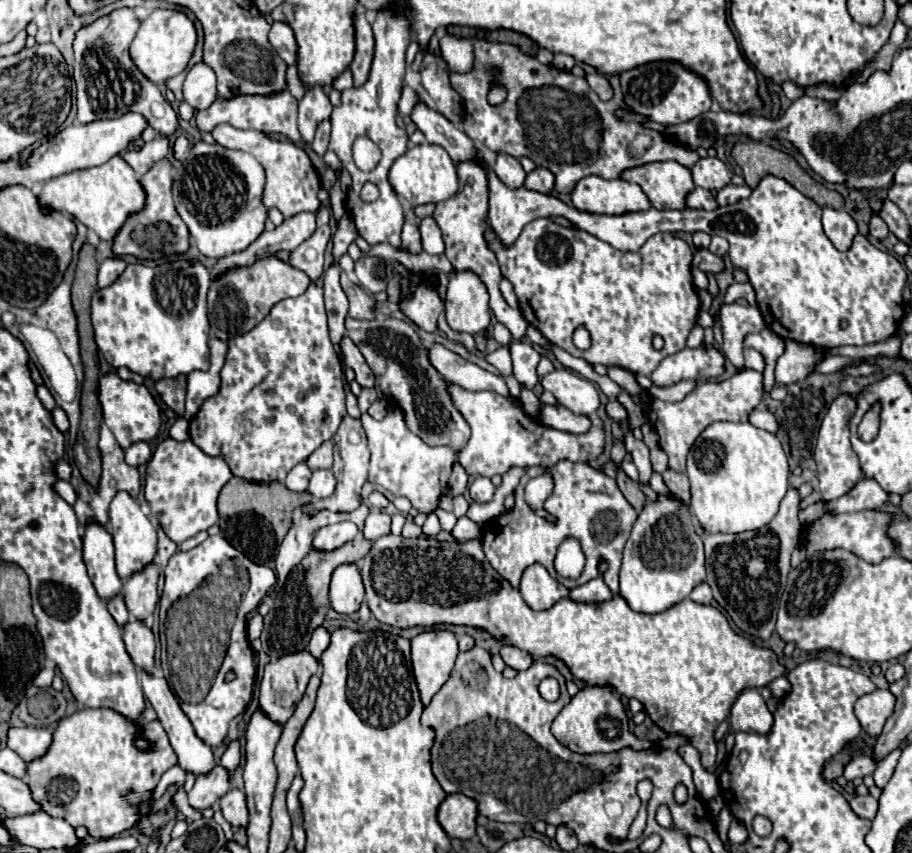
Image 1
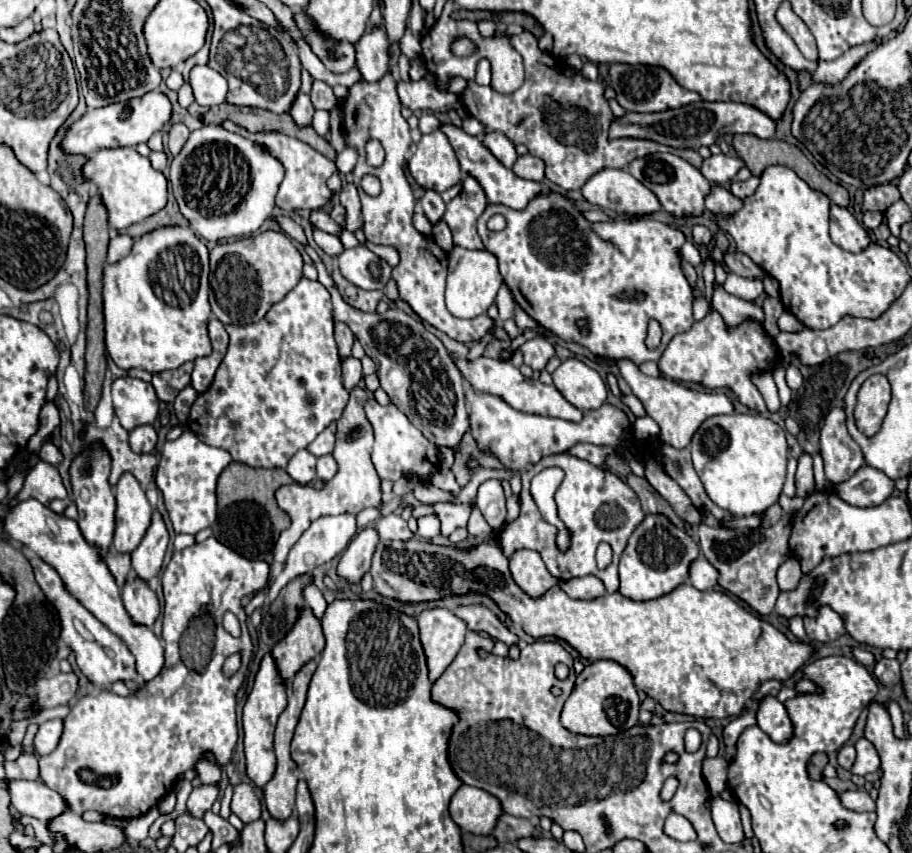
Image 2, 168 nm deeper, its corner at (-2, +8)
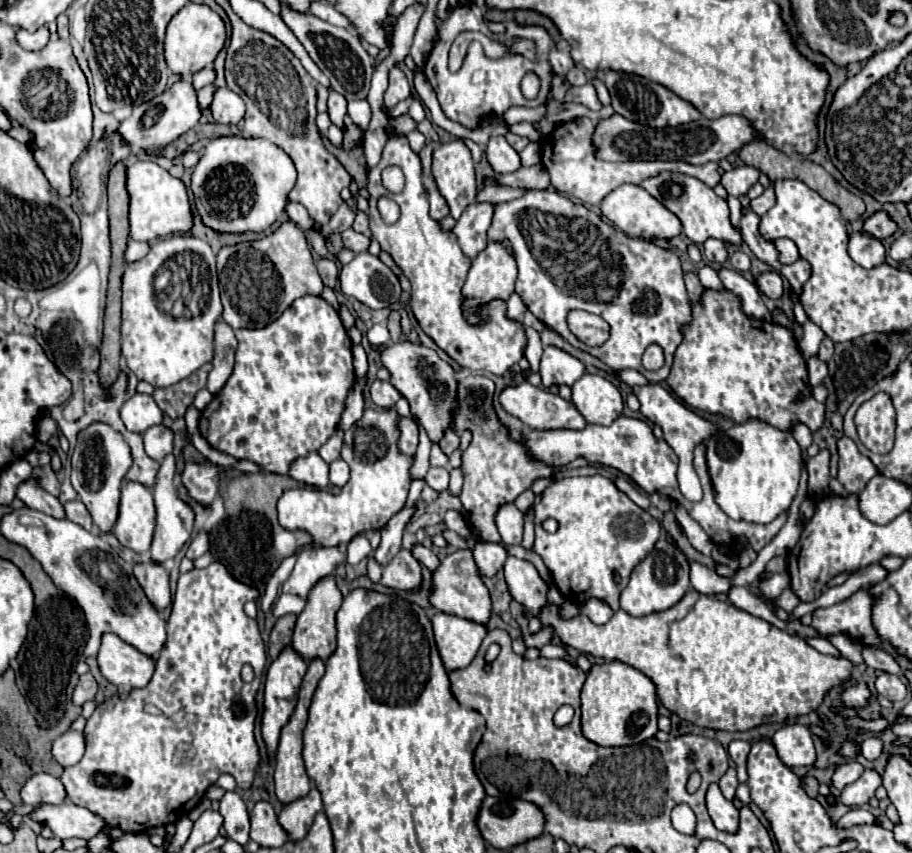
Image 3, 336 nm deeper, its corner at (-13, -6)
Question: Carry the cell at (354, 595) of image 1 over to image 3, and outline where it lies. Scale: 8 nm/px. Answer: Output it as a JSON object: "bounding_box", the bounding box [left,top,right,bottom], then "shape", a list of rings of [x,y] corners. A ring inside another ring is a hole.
{"bounding_box":[374,508,414,568],"shape":[[[402,508],[398,514],[394,514],[394,518],[382,528],[382,540],[380,546],[374,550],[374,560],[384,568],[400,550],[402,544],[402,532],[406,522],[410,520],[414,508]]]}

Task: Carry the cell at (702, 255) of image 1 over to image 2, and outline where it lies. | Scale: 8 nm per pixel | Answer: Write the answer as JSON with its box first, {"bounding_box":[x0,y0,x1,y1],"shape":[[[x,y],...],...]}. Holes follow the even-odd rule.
{"bounding_box":[725,252,765,278],"shape":[[[727,252],[725,254],[725,266],[743,278],[765,278],[765,272],[743,252]]]}

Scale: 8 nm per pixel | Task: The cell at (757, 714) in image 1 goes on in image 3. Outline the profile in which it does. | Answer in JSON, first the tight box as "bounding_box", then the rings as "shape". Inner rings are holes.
{"bounding_box":[772,724,816,768],"shape":[[[784,724],[782,728],[778,728],[772,736],[772,742],[778,750],[780,760],[790,766],[790,768],[798,768],[798,766],[812,766],[816,752],[814,752],[814,742],[812,742],[812,734],[806,726],[802,724]]]}

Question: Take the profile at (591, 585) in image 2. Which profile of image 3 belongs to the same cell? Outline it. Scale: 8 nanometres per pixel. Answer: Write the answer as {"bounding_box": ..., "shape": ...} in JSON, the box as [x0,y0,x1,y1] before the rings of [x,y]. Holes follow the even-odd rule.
{"bounding_box":[580,598,614,624],"shape":[[[590,598],[584,604],[580,604],[580,612],[588,616],[594,624],[606,624],[614,614],[612,608],[604,600],[598,600],[598,598]]]}

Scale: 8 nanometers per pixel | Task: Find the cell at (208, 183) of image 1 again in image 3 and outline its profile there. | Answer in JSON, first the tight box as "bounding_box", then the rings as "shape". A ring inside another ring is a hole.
{"bounding_box":[190,136,296,234],"shape":[[[226,136],[210,140],[204,148],[204,154],[200,162],[192,168],[192,180],[190,188],[194,194],[194,206],[210,230],[218,234],[248,234],[248,232],[264,232],[268,230],[286,210],[288,194],[294,188],[296,182],[296,170],[290,162],[290,156],[274,146],[272,142],[260,140],[260,138],[242,138],[242,136]]]}

